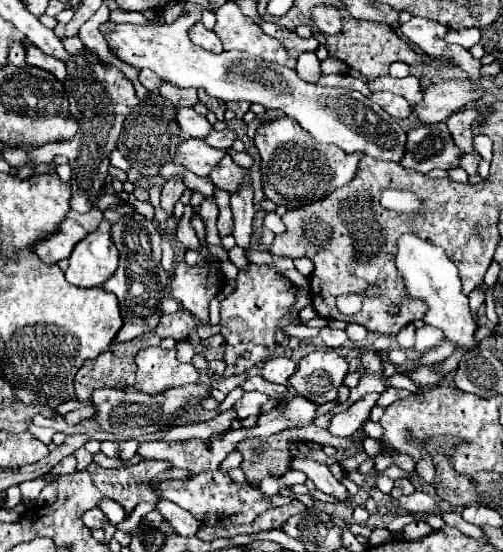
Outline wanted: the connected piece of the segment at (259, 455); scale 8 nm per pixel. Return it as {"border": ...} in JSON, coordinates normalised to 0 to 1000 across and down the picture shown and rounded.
{"border":[[[573,781],[545,784],[529,795],[481,799],[473,813],[485,824],[481,853],[493,868],[517,875],[533,861],[565,861],[577,850],[577,813],[573,813]]]}

